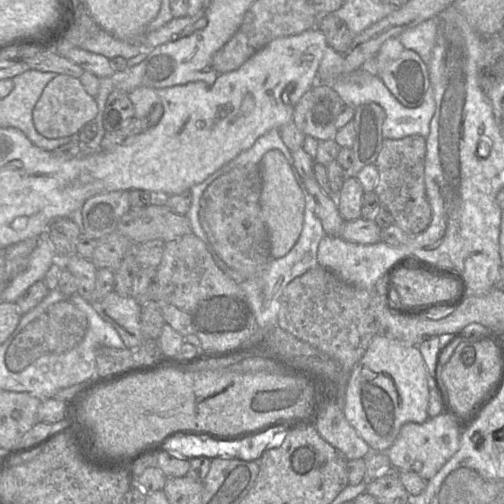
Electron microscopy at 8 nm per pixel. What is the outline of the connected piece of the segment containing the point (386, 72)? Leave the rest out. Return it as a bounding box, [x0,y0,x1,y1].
[379,49,430,108]

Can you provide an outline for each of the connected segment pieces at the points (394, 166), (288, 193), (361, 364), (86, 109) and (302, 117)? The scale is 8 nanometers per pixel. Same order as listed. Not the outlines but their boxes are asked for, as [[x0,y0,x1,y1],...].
[[374,135,432,235],[260,150,305,257],[343,334,429,452],[32,74,97,139],[292,84,343,141]]

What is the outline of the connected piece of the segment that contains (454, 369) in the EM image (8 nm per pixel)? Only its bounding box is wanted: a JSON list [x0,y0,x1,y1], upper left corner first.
[440,341,502,424]

